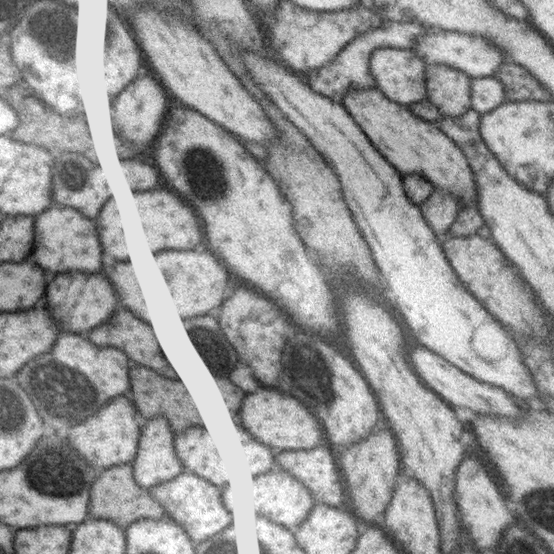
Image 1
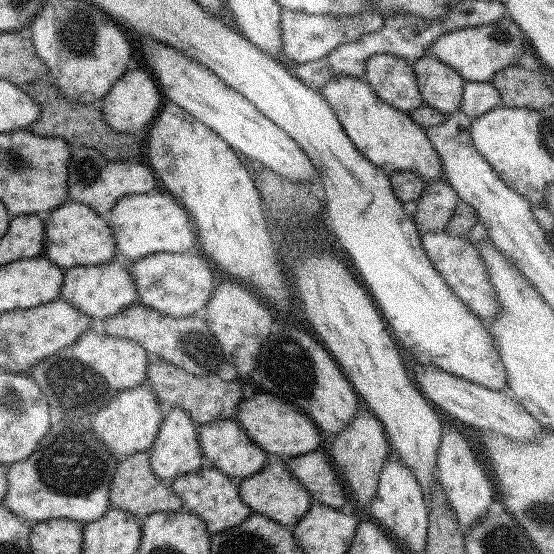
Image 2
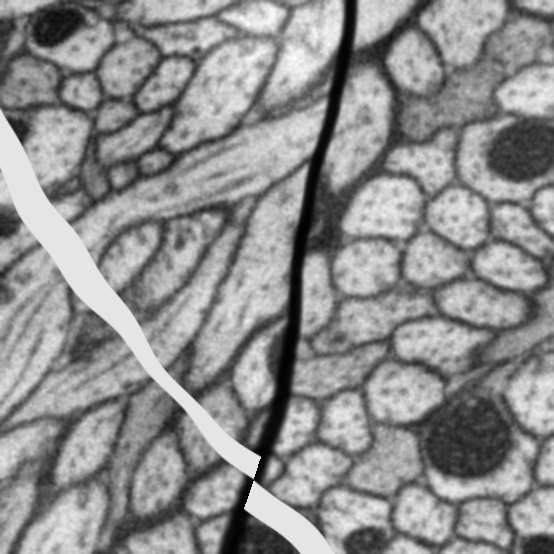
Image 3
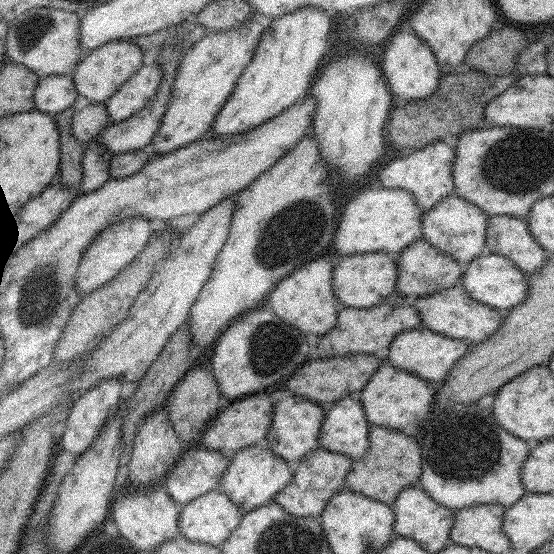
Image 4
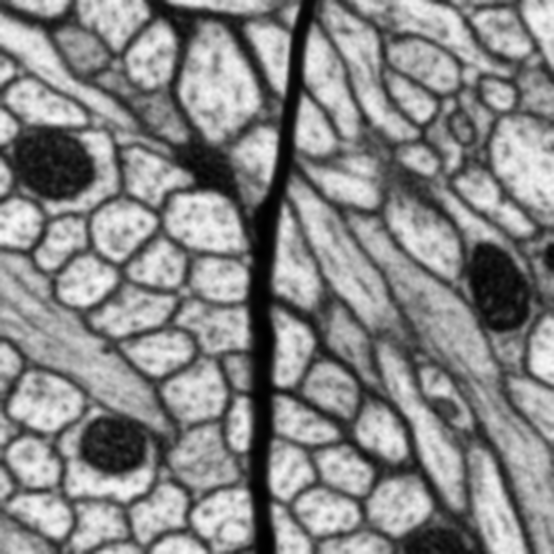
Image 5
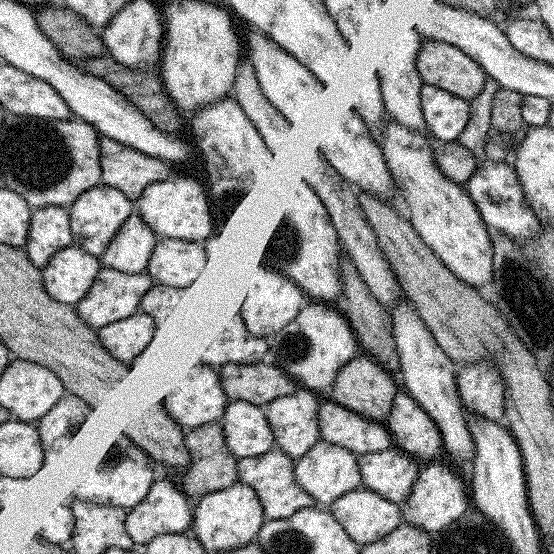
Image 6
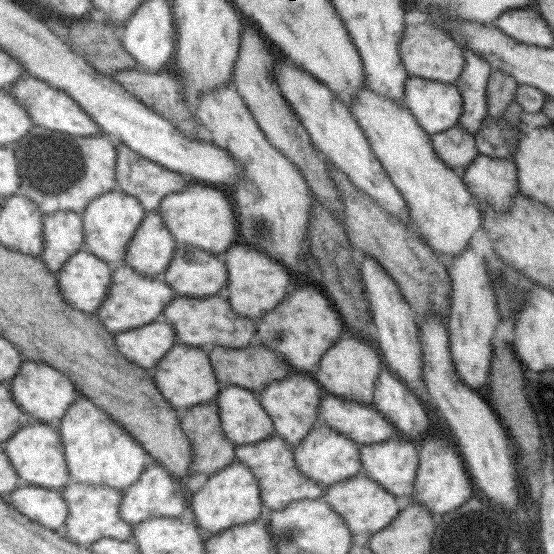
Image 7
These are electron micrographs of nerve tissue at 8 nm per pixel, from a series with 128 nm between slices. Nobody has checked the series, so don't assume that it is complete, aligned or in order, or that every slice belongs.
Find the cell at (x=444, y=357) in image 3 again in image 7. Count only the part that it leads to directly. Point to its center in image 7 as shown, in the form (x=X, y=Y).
(x=146, y=347)

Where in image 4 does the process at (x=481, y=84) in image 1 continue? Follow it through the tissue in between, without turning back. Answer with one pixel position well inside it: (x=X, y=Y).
(x=54, y=94)

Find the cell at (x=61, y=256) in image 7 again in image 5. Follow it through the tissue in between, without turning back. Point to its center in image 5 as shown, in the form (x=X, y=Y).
(x=68, y=236)

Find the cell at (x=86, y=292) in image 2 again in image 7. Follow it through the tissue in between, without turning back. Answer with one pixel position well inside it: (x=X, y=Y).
(x=153, y=247)

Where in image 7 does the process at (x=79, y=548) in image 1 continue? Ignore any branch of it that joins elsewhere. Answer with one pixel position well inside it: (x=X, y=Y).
(x=157, y=495)

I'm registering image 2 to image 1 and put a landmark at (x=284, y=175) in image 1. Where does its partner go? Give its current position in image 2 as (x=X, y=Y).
(x=267, y=179)

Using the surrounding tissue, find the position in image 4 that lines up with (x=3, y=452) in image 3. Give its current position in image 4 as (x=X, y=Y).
(x=10, y=440)

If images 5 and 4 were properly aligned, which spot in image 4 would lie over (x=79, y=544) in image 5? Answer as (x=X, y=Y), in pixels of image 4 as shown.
(x=493, y=543)

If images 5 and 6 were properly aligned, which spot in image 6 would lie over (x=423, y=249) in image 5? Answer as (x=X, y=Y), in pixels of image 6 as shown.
(x=453, y=262)

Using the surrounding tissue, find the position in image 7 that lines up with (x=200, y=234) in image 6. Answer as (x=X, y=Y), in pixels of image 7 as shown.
(x=217, y=247)

